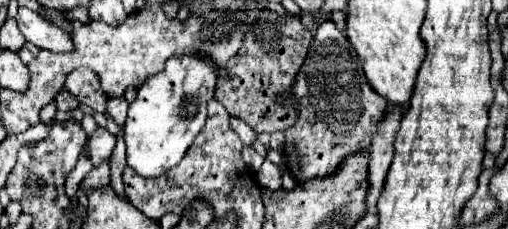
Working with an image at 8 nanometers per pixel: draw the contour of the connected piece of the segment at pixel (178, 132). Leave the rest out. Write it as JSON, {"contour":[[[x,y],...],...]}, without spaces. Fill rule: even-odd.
{"contour":[[[176,56],[174,60],[166,62],[166,68],[158,72],[158,76],[150,76],[136,94],[136,100],[128,108],[126,124],[124,124],[124,142],[126,142],[126,164],[144,178],[154,178],[170,168],[174,168],[194,142],[196,134],[204,128],[206,122],[206,104],[214,98],[214,84],[216,74],[210,64],[204,60],[194,60],[194,56]]]}

